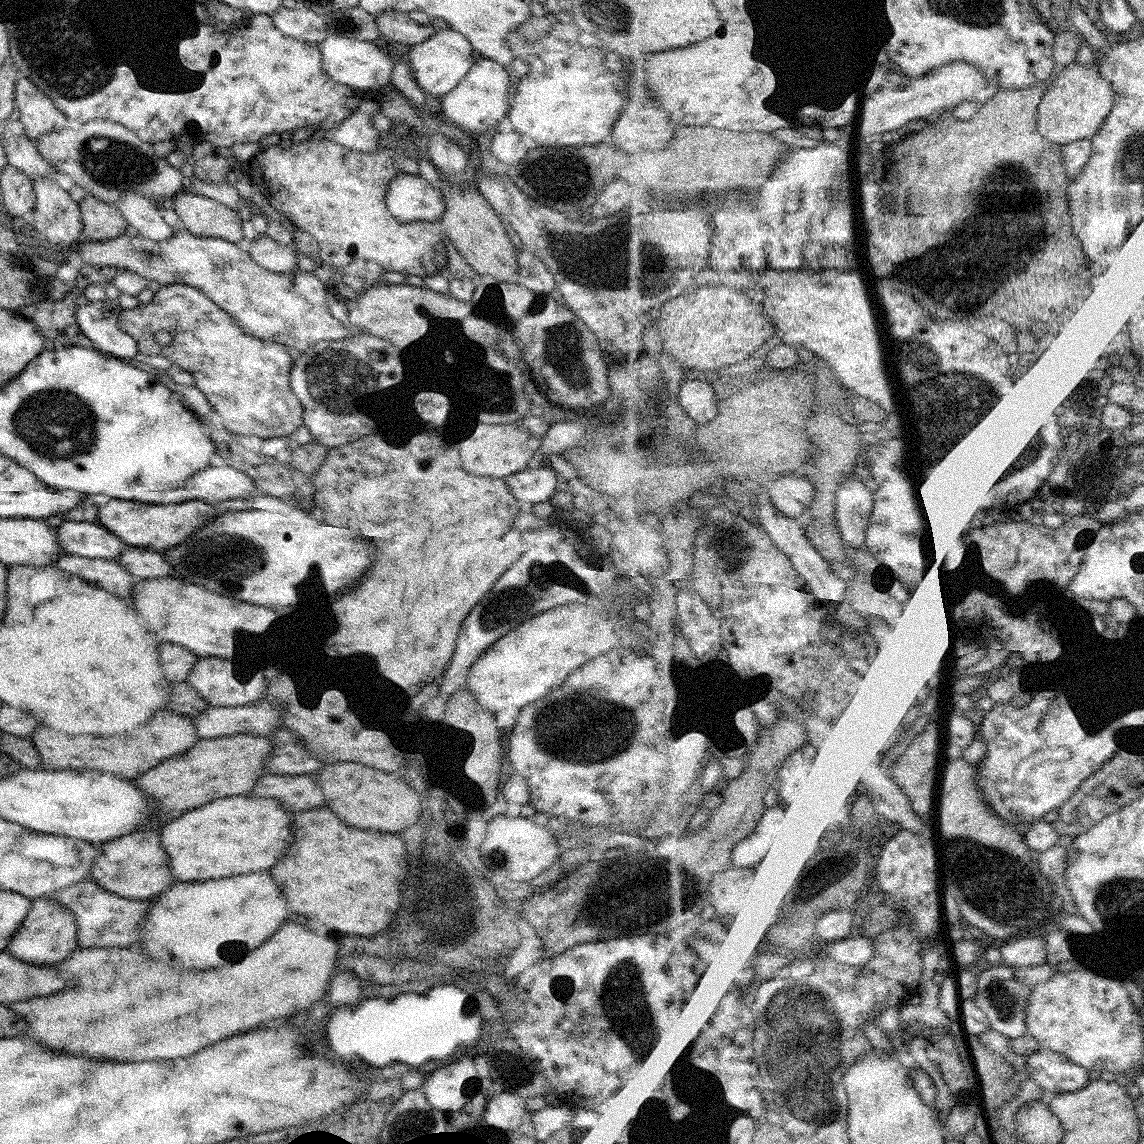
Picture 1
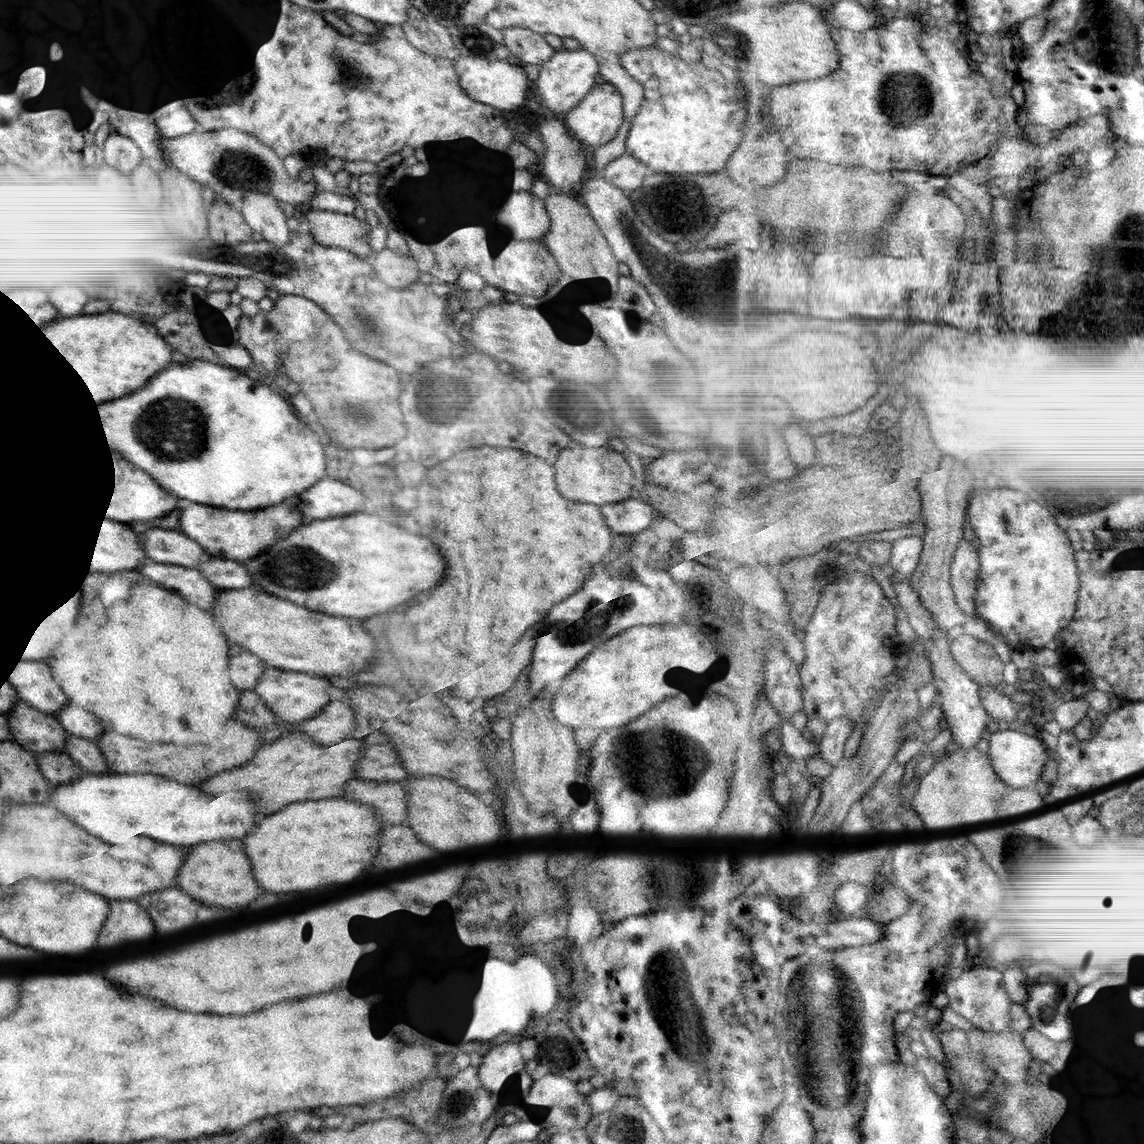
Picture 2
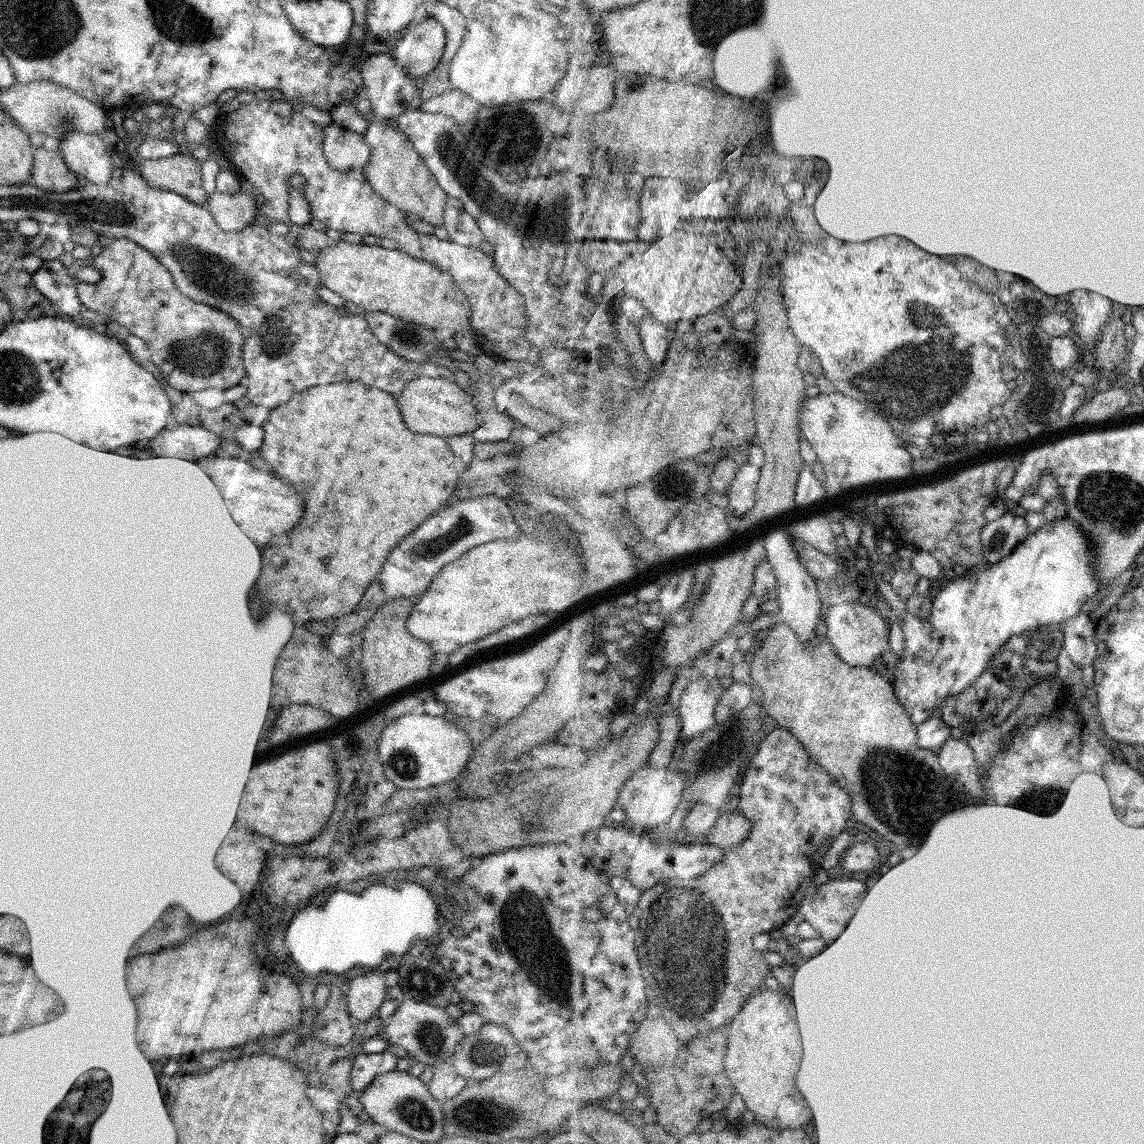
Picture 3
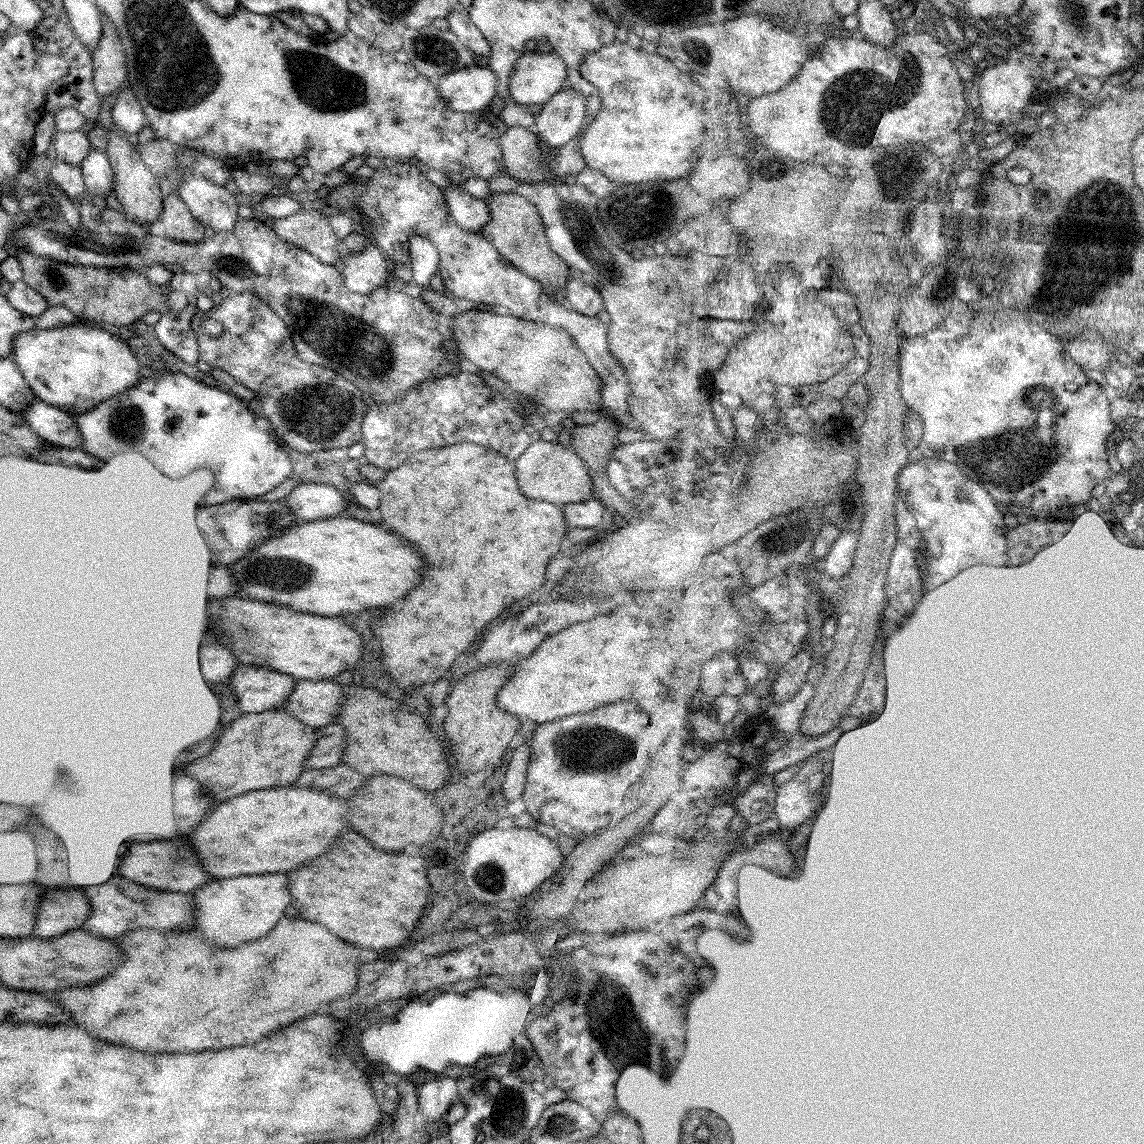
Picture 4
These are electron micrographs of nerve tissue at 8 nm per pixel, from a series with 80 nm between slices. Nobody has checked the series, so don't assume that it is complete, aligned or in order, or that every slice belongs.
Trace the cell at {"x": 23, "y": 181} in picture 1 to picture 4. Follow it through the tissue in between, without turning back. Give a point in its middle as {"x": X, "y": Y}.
{"x": 96, "y": 172}

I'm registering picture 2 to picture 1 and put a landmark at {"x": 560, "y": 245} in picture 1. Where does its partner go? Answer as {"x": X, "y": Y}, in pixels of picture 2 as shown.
{"x": 668, "y": 275}

